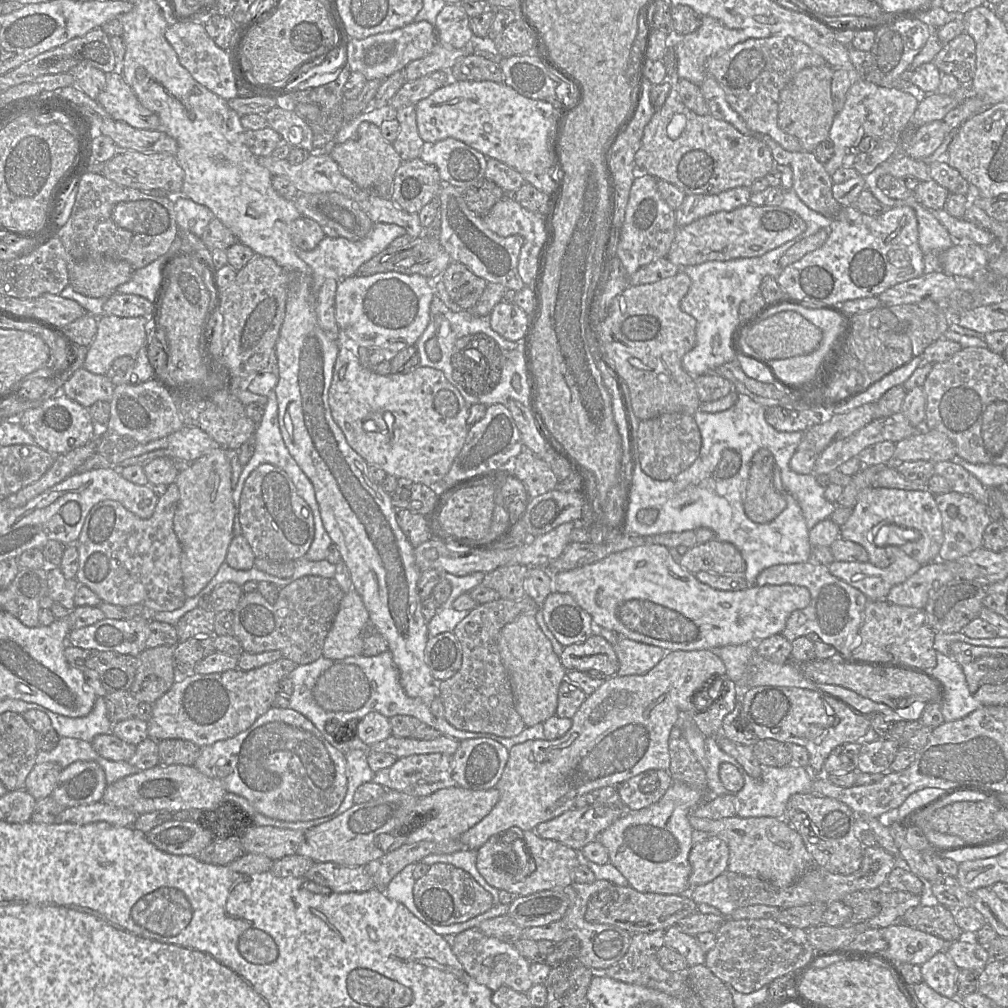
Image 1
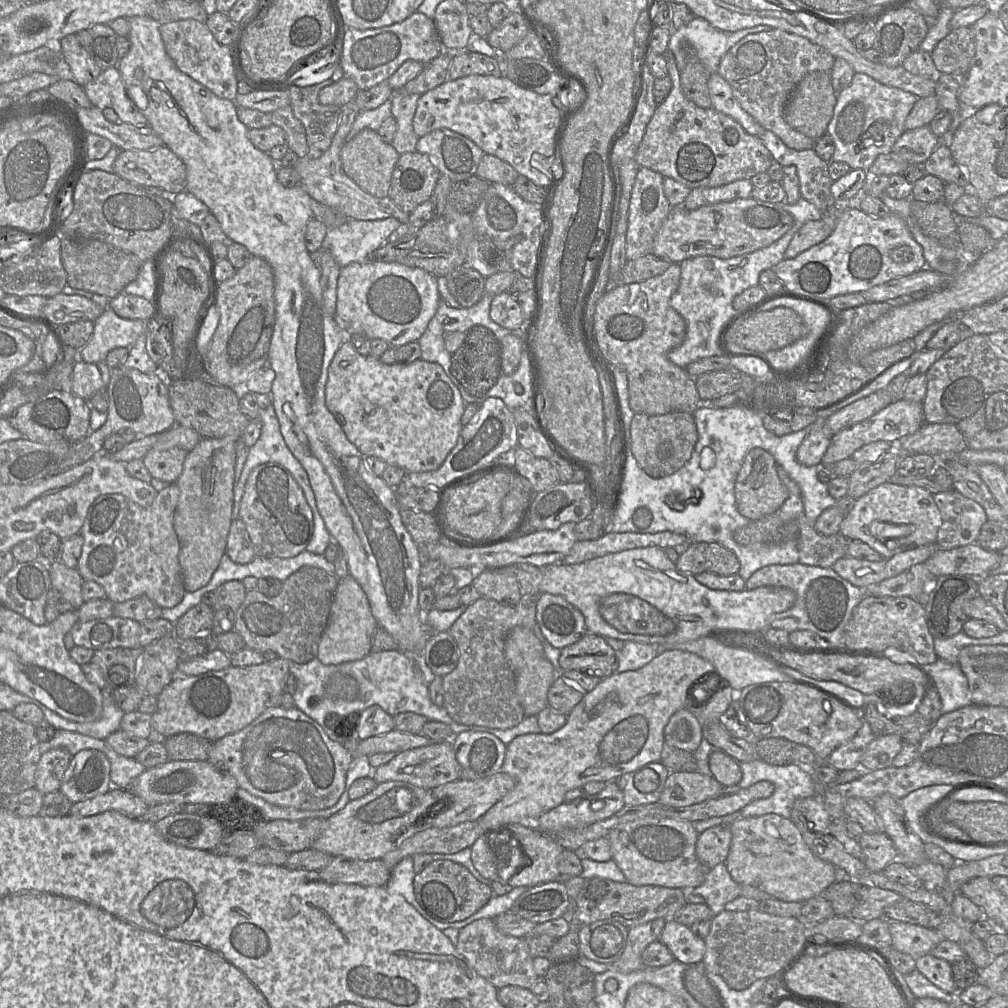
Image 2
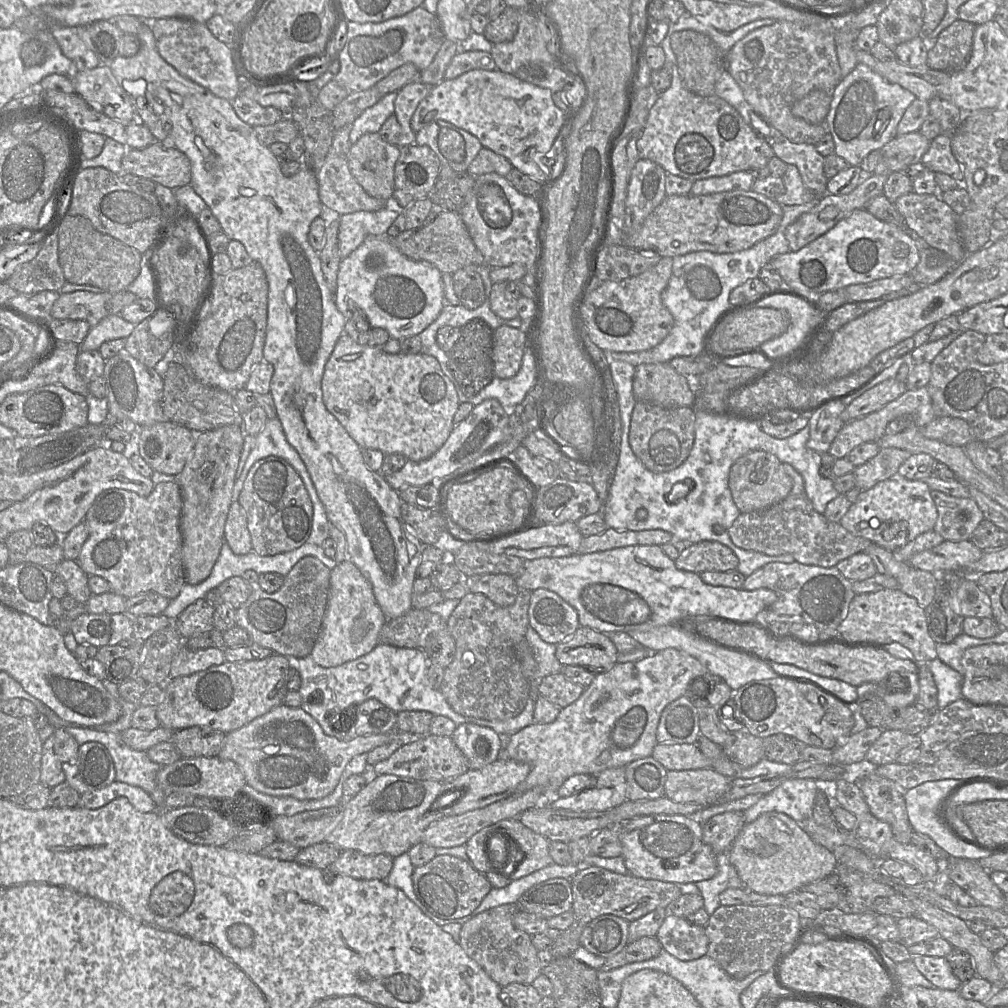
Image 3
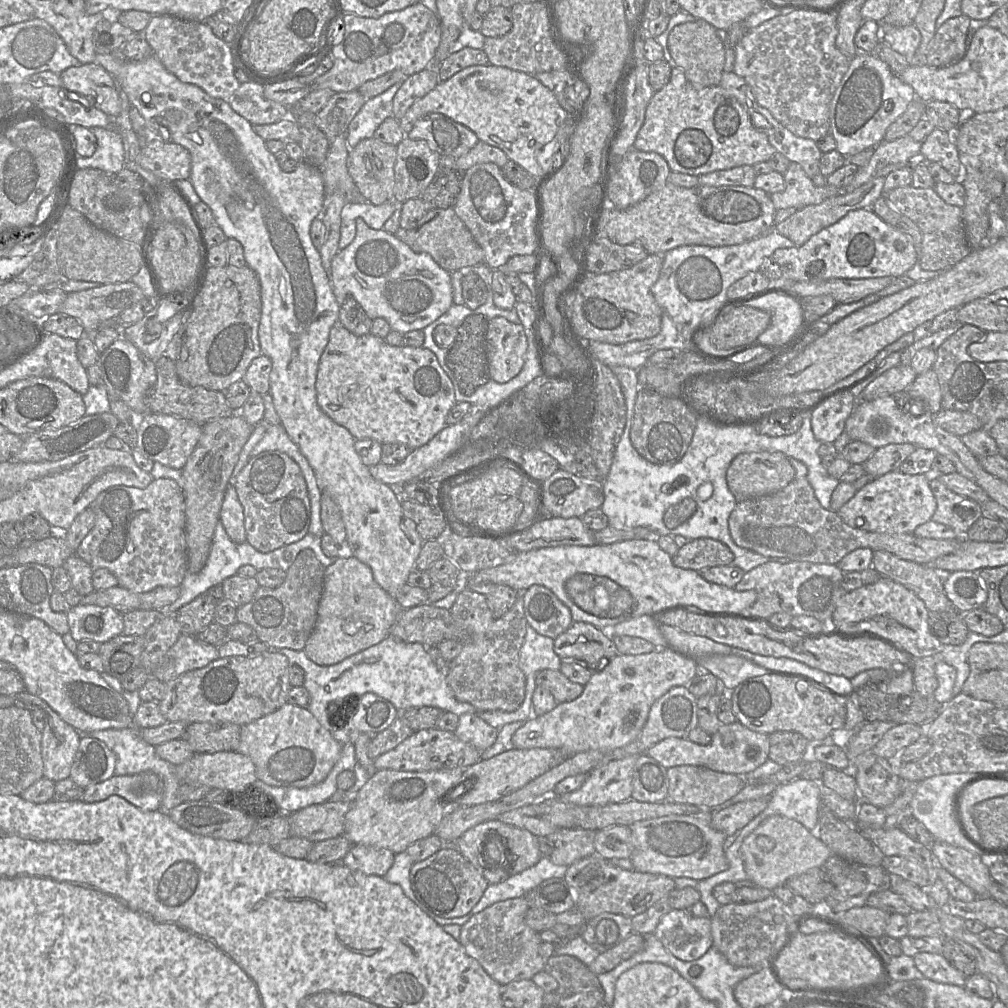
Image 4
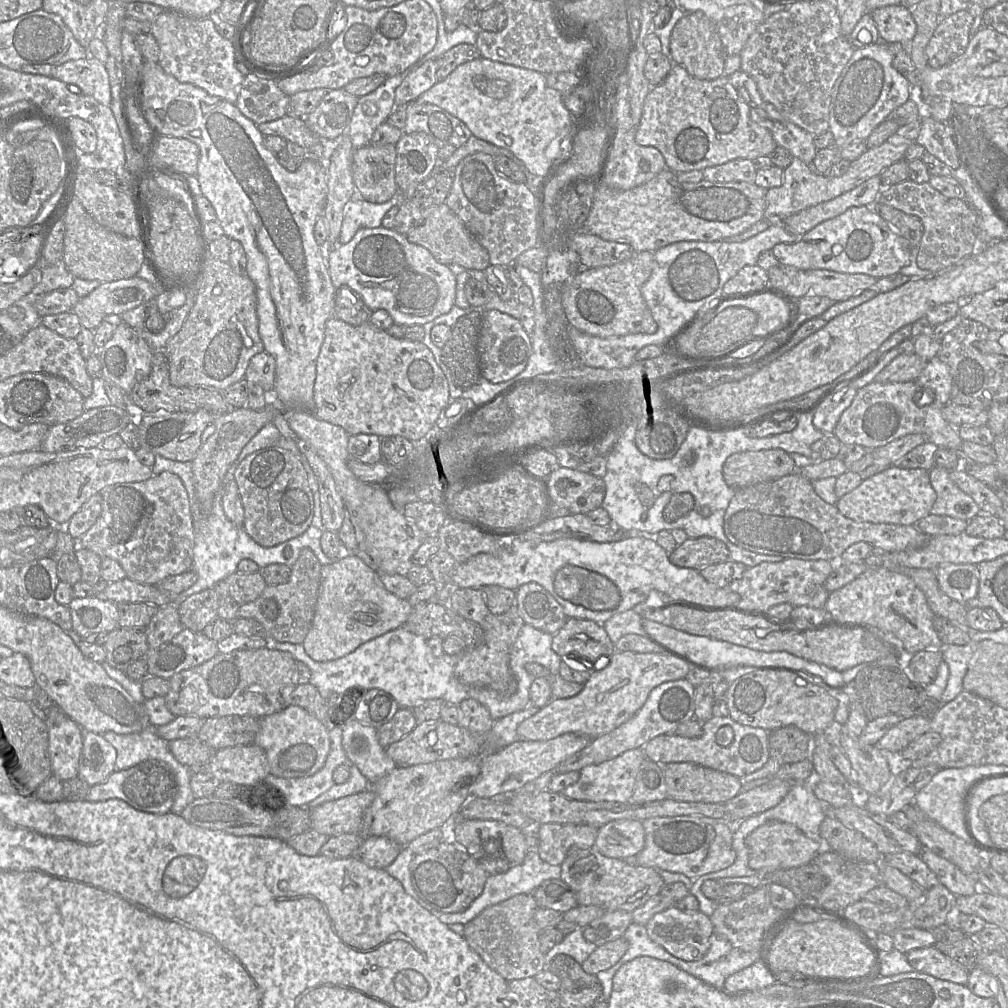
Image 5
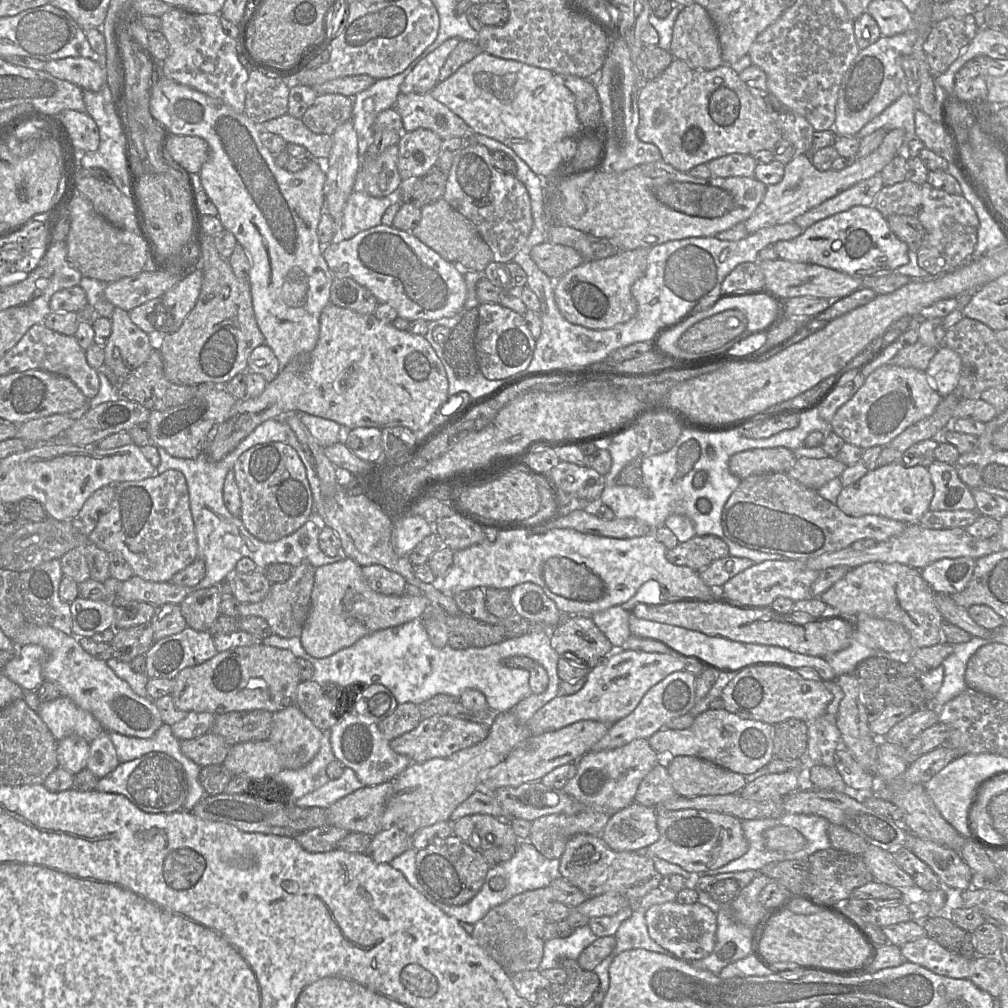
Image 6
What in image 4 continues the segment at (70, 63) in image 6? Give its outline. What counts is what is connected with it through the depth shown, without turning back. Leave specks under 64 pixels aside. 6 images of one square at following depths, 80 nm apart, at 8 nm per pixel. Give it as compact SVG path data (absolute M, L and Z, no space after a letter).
M92 62L69 67L60 74L60 77L64 88L92 98L96 107L112 119L121 114L120 89L113 77L101 65Z

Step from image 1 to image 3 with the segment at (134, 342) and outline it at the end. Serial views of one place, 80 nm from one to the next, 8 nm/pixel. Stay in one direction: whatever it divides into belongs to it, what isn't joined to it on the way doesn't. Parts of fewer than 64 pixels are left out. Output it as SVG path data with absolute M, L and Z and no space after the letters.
M119 314L103 318L96 326L91 327L80 350L98 350L106 341L126 339L134 330L135 325L123 319Z

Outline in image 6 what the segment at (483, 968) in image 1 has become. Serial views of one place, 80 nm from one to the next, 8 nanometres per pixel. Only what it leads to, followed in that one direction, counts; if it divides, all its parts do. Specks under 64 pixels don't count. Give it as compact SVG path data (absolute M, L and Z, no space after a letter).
M549 886L523 892L492 908L474 924L471 936L484 952L508 974L538 970L543 958L545 943L543 938L546 925L545 912L553 901L553 894Z

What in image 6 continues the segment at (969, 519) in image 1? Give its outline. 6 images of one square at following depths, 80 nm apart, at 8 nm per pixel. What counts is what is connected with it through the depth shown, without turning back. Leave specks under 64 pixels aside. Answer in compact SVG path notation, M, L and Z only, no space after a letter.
M934 460L927 468L934 487L930 511L976 509L971 489L959 478L954 465Z

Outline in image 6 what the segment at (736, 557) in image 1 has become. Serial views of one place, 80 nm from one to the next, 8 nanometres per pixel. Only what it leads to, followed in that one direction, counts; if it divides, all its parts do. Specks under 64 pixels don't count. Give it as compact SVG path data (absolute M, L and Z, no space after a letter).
M695 535L685 542L679 542L676 547L666 552L666 558L670 563L687 566L696 572L728 555L727 545L715 535Z

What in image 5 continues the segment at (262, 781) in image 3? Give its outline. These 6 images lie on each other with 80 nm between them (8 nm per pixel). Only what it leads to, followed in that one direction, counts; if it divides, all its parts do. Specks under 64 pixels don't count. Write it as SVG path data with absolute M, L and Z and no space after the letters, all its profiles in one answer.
M289 705L279 712L261 718L260 729L252 744L265 751L270 774L282 778L308 777L315 774L324 766L330 751L330 738L326 727L316 717L297 705Z

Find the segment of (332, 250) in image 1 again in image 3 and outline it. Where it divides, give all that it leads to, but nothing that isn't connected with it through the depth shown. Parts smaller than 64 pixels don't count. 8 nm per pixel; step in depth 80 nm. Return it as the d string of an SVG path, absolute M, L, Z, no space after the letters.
M393 196L386 202L387 206L378 211L357 211L341 215L338 231L338 247L341 259L357 249L368 235L387 236L388 228L398 217L399 212L403 212L404 209L399 209L399 205Z

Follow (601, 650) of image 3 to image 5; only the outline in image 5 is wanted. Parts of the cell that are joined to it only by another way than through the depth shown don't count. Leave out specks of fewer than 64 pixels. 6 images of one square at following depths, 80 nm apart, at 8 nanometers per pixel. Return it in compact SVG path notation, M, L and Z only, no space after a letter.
M570 617L553 635L552 649L562 661L594 672L608 665L615 652L615 644L603 624Z

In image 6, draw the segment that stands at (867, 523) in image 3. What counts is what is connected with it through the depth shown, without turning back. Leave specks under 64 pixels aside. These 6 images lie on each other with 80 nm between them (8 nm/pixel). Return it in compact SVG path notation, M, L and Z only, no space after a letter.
M899 461L868 471L855 483L843 487L836 505L846 515L861 517L879 515L906 525L918 523L929 510L934 487L928 468L924 466L905 467Z

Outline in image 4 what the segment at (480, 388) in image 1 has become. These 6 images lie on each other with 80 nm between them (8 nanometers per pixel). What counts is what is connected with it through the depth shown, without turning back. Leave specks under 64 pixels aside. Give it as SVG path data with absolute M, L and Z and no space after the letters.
M473 314L457 327L454 342L446 348L445 363L461 391L471 395L490 380L486 355L488 319Z

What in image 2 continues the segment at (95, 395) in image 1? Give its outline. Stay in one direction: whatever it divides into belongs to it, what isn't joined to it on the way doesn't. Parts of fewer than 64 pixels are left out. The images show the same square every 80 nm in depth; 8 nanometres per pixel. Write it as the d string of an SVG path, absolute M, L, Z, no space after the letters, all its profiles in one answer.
M78 358L72 371L72 393L89 401L100 389L107 388L110 368L106 361L87 363Z

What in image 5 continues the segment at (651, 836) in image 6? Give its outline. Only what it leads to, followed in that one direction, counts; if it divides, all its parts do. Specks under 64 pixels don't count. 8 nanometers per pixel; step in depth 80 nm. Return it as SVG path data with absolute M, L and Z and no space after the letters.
M621 819L598 829L594 846L604 856L625 859L636 856L645 844L642 821Z

